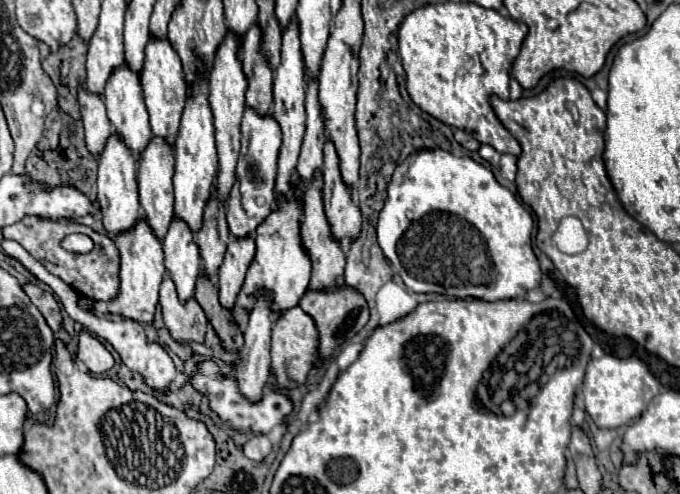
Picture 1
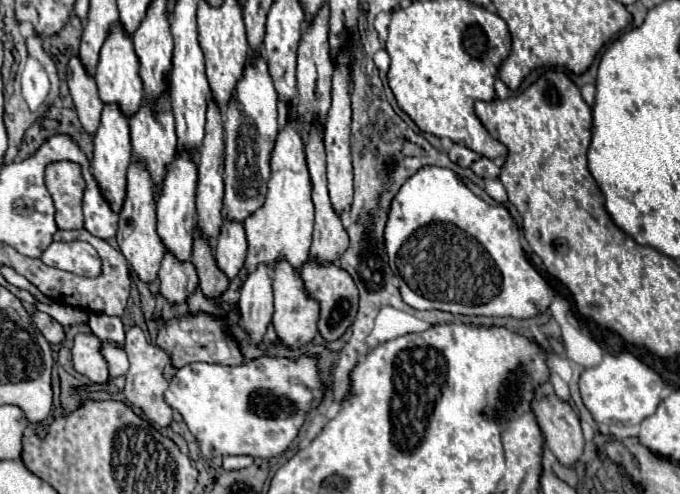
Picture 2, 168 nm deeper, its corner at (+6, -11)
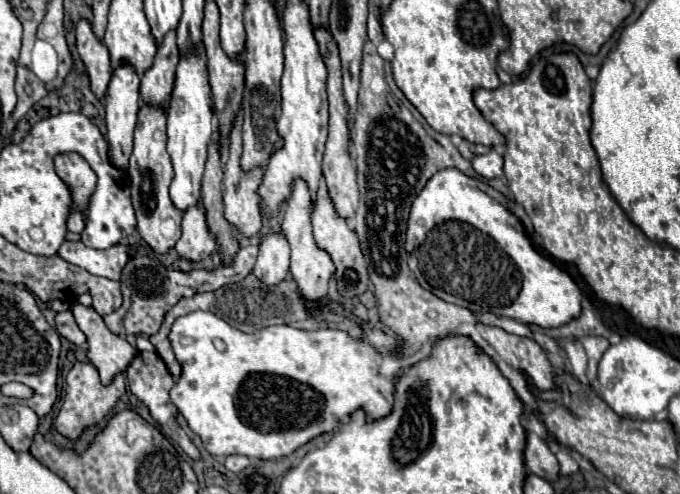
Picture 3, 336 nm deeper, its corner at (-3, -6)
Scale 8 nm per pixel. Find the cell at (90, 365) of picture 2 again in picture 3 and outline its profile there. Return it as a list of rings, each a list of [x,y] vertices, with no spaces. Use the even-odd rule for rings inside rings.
[[[74,302],[70,310],[76,318],[76,324],[88,338],[88,360],[98,368],[100,380],[106,386],[116,374],[126,372],[138,350],[130,346],[126,338],[112,334],[94,308]]]

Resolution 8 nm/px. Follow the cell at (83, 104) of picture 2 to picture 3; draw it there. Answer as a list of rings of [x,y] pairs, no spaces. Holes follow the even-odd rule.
[[[82,18],[76,24],[76,46],[78,46],[80,58],[84,60],[84,66],[90,74],[92,90],[96,92],[98,98],[102,98],[106,94],[110,76],[112,76],[110,54],[108,54],[108,48],[104,46],[104,42],[98,40],[96,34],[92,34],[92,24],[86,18]]]

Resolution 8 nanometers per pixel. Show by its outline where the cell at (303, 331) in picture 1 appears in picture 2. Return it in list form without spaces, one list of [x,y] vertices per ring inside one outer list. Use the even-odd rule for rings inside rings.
[[[281,261],[273,271],[273,293],[275,293],[275,313],[273,313],[273,327],[277,337],[287,349],[299,349],[303,343],[309,343],[317,333],[317,319],[319,319],[319,303],[313,301],[303,287],[301,275],[293,271],[293,267]]]

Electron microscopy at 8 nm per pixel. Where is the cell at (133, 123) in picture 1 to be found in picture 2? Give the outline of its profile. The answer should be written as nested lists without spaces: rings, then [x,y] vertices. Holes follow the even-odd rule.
[[[121,25],[111,29],[107,41],[101,47],[95,83],[99,87],[99,99],[103,103],[119,103],[119,107],[123,107],[123,115],[127,115],[127,117],[131,117],[131,115],[135,115],[135,111],[139,111],[139,103],[143,101],[143,89],[141,89],[141,79],[139,79],[139,61],[133,51],[133,41],[125,35]]]

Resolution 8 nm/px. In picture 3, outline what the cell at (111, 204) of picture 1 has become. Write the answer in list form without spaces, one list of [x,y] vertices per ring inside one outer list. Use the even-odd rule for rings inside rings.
[[[122,62],[118,68],[114,68],[106,96],[104,96],[104,106],[106,106],[106,128],[108,128],[108,142],[110,142],[110,160],[114,166],[126,170],[128,158],[132,154],[132,134],[136,126],[136,114],[138,114],[138,90],[140,90],[140,76],[136,74],[134,66],[130,62]]]

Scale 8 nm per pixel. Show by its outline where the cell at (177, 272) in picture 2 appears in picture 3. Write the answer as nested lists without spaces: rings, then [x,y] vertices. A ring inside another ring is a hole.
[[[198,200],[196,206],[190,206],[190,208],[182,214],[182,238],[176,242],[176,250],[178,250],[178,254],[180,254],[182,258],[194,260],[194,262],[206,260],[206,258],[216,250],[216,238],[214,238],[214,234],[208,230],[204,206],[202,206],[200,200]]]

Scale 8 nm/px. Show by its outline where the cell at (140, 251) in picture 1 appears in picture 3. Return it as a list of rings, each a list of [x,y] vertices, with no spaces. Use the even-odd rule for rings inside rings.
[[[140,104],[138,124],[134,130],[134,152],[130,156],[128,174],[132,180],[132,204],[138,218],[140,236],[152,246],[154,252],[168,252],[180,238],[182,212],[172,206],[168,188],[174,178],[172,160],[166,152],[166,108],[154,104]]]

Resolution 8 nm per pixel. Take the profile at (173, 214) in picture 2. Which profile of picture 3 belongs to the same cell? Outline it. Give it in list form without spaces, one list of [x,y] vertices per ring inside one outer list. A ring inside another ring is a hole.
[[[194,44],[186,54],[180,56],[174,90],[168,100],[168,154],[174,164],[174,180],[170,184],[170,196],[174,206],[184,212],[200,200],[200,182],[206,164],[206,148],[214,132],[214,110],[212,90],[208,84],[208,58],[204,44]]]

